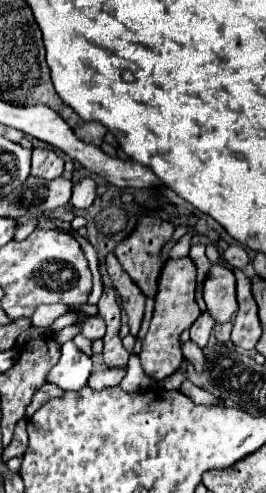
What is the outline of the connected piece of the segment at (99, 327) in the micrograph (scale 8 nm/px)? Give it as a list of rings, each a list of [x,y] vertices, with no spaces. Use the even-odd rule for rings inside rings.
[[[80,315],[76,325],[82,329],[82,335],[86,339],[100,339],[100,337],[104,337],[104,321],[98,315],[92,315],[92,317]]]

